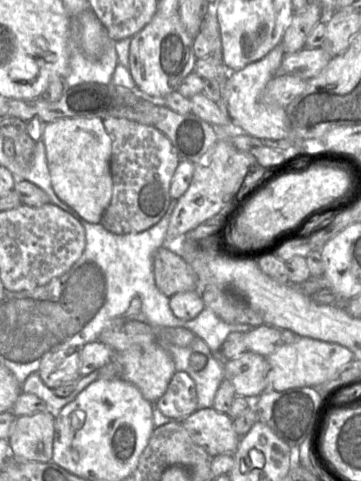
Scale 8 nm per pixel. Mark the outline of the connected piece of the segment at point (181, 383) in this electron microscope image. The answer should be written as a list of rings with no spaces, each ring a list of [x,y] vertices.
[[[176,371],[167,390],[155,403],[163,415],[171,421],[182,421],[198,409],[196,385],[184,371]]]

